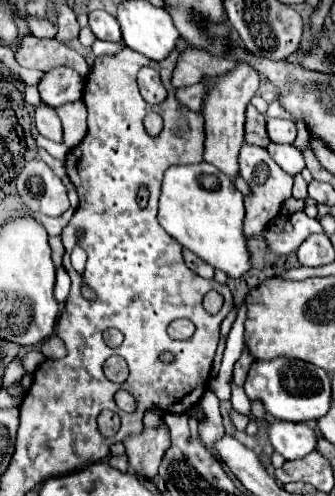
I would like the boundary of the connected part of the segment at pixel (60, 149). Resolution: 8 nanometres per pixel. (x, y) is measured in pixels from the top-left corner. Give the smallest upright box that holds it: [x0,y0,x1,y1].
[36,135,69,161]

